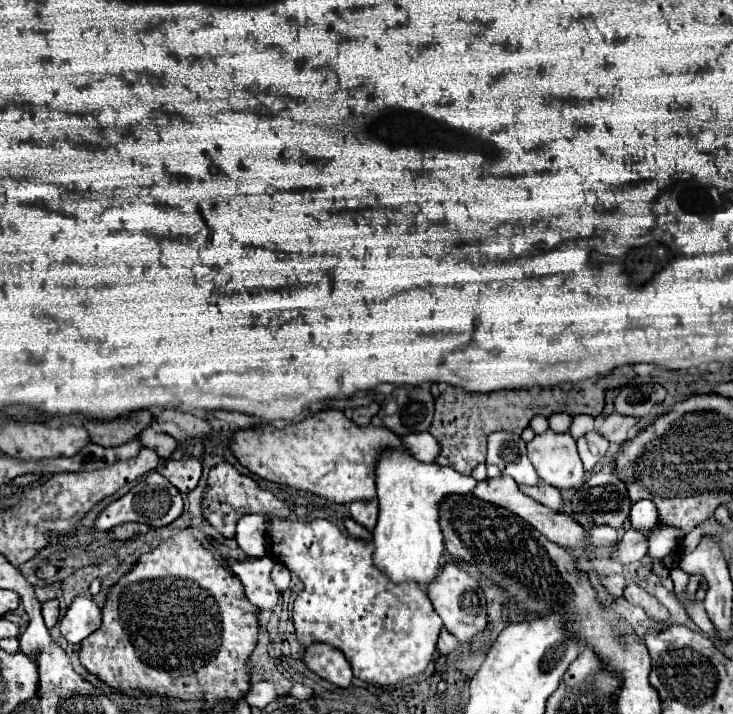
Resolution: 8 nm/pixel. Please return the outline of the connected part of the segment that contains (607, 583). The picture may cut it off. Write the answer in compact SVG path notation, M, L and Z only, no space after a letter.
M614 574L609 576L603 576L601 578L602 586L612 595L614 596L621 596L624 591L625 583L624 580L614 579Z

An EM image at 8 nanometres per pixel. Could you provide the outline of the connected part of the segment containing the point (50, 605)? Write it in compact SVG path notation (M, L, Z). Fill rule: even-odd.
M46 601L42 607L42 617L44 617L44 623L48 629L54 627L58 621L58 601Z

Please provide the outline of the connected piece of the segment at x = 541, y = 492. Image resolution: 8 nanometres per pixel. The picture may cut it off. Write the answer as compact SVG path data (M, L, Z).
M540 483L540 485L534 485L534 487L520 487L520 489L522 489L522 493L526 493L528 497L532 497L534 501L546 505L548 509L562 511L562 507L564 507L564 499L562 499L560 491L554 489L554 487L550 487L550 485Z

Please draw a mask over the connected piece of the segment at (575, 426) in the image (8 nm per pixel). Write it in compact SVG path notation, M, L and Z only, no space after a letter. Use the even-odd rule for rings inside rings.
M578 415L572 419L572 427L570 427L570 433L574 439L580 439L584 437L588 431L594 429L594 419L588 417L588 415Z

